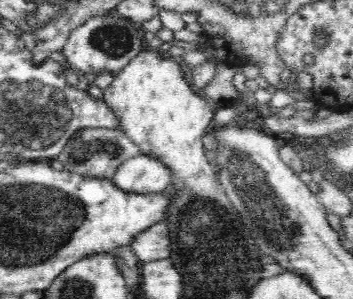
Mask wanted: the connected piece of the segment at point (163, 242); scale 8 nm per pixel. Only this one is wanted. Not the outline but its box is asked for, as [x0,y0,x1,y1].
[130,221,170,262]

